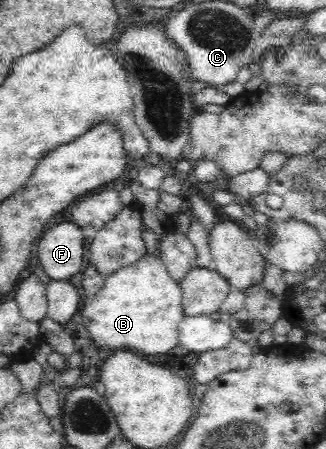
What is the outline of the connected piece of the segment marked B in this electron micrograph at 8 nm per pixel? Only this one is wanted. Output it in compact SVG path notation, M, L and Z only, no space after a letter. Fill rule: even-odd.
M158 252L112 271L102 288L90 300L83 301L81 309L83 324L98 346L136 346L126 350L146 356L176 352L178 324L186 316L182 287L161 263Z

